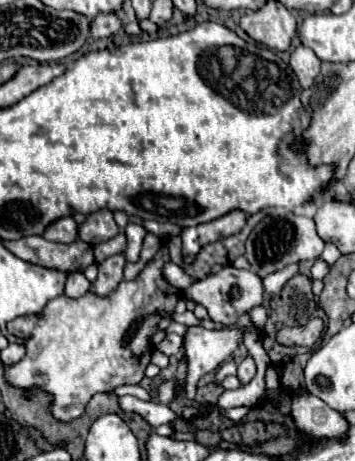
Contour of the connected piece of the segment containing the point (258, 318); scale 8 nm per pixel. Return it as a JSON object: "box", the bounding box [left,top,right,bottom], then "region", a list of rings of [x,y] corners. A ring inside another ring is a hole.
{"box":[251,306,267,330],"region":[[[259,306],[259,308],[255,308],[255,310],[251,310],[251,322],[253,322],[253,326],[255,326],[255,330],[263,330],[265,328],[265,322],[267,322],[267,310],[263,308],[263,306]]]}

